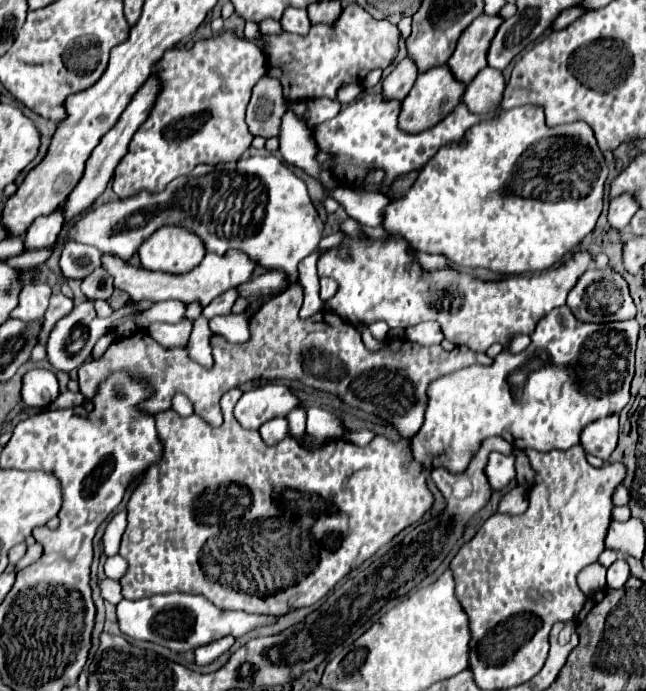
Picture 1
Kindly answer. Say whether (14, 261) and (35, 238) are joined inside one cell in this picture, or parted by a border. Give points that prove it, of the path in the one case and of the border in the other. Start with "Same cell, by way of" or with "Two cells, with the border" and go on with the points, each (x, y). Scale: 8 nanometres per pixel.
Two cells, with the border (23, 251), (31, 252), (53, 248)

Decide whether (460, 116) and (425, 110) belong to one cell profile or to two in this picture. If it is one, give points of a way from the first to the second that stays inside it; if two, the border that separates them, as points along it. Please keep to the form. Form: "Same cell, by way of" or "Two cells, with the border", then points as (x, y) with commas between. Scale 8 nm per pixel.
Two cells, with the border (401, 101), (397, 125), (400, 130), (408, 134), (417, 134), (433, 128), (462, 101)

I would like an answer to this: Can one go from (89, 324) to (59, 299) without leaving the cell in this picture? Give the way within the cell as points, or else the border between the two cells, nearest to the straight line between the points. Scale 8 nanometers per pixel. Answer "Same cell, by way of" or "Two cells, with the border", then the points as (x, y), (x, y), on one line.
Two cells, with the border (45, 345), (47, 344), (49, 335), (52, 333), (53, 327), (62, 318), (64, 318), (64, 316), (67, 316), (72, 311), (72, 308), (75, 306)

